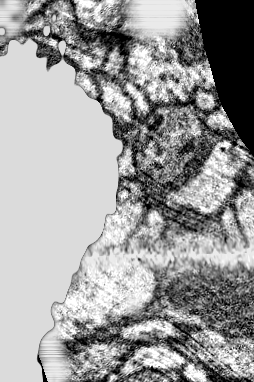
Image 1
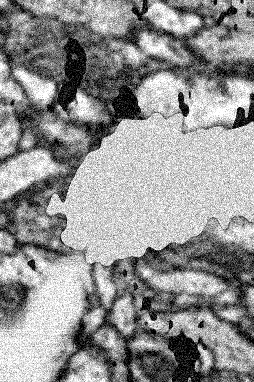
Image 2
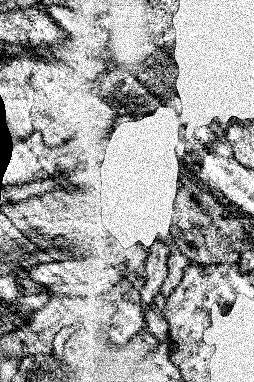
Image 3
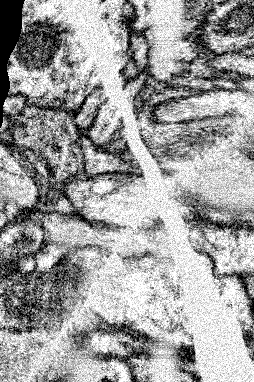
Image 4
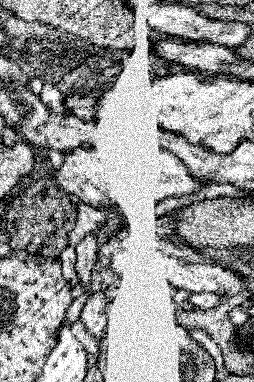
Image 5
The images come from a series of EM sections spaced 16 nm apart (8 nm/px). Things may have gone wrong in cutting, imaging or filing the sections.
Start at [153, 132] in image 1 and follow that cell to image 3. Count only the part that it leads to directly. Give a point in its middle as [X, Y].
[202, 229]

